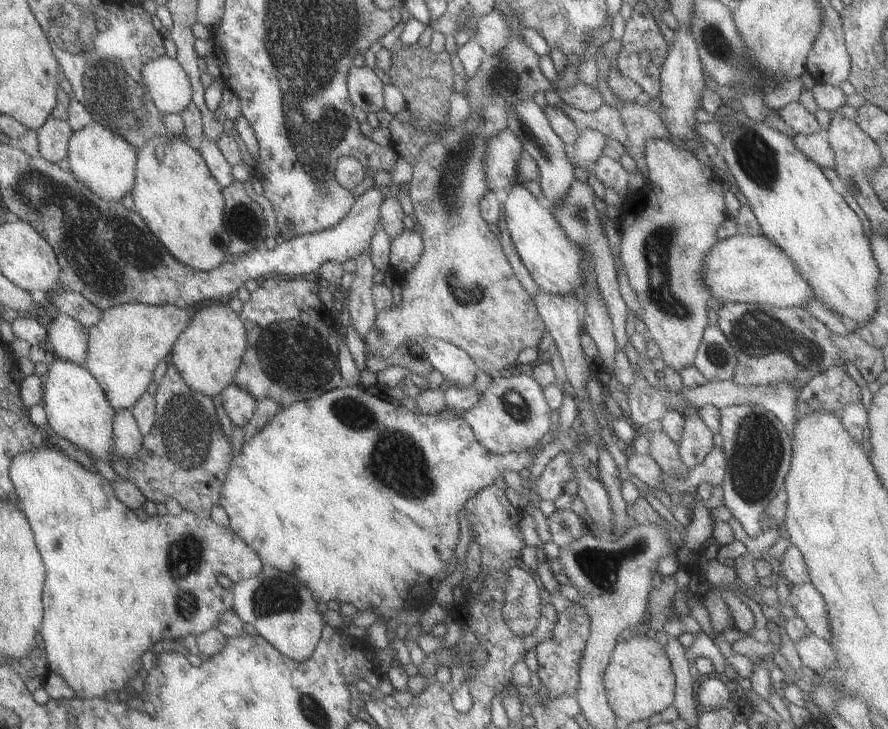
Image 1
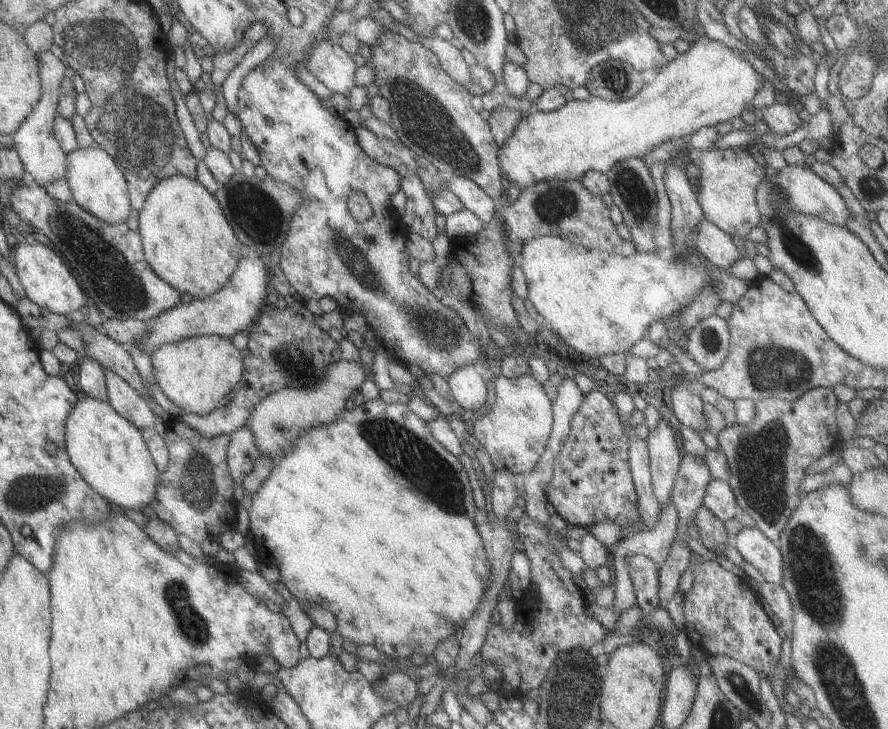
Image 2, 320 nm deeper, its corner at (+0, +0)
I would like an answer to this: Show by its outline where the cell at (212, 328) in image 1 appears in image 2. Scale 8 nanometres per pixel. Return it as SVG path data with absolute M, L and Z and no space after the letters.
M216 335L188 337L155 348L150 356L153 378L169 402L185 413L205 416L218 408L243 373L243 358L231 338Z

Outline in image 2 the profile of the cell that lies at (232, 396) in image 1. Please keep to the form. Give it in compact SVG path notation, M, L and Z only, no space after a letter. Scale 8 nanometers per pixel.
M239 426L227 434L226 466L232 483L242 485L243 478L251 472L257 460L257 446L253 432L247 426Z

